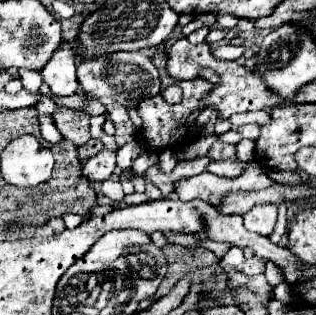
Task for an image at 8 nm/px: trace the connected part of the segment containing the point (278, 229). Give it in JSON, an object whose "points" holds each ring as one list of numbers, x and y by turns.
{"points":[[283,202,278,208,277,222,274,231,269,237,272,243,276,245,278,244,278,242,281,240,282,236,286,232,287,225,288,225,287,204]]}

